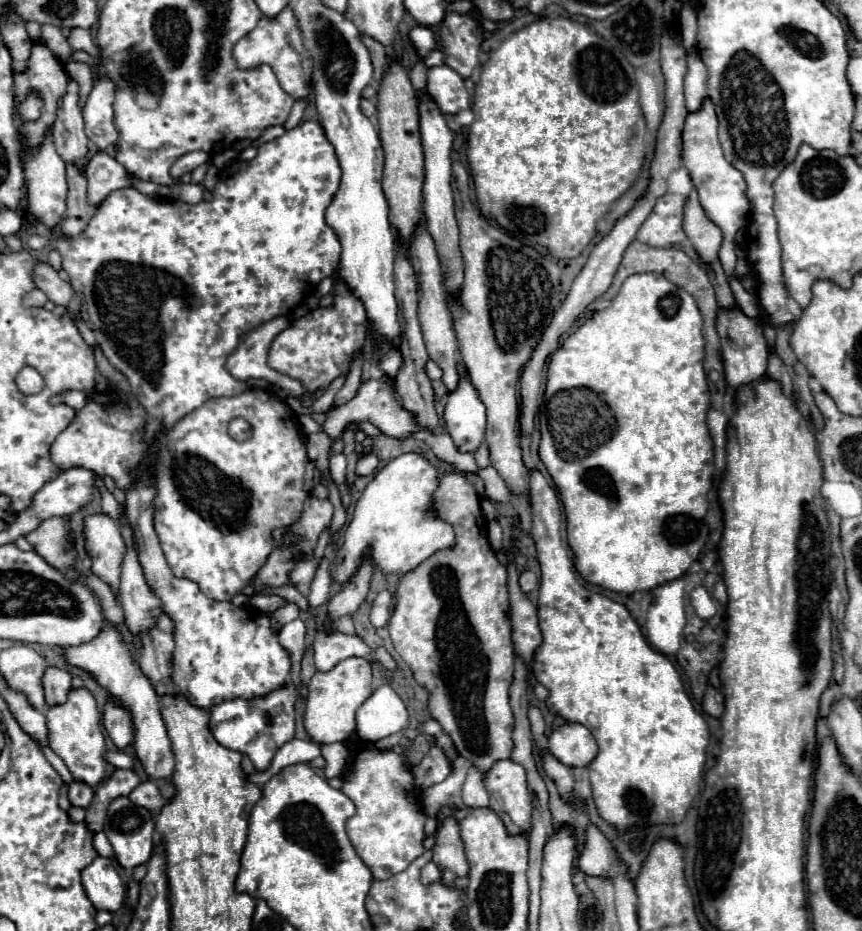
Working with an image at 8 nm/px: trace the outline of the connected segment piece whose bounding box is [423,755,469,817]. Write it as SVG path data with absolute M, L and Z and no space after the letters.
M459 755L457 761L453 763L451 775L443 783L435 783L423 791L423 811L429 817L437 817L439 809L445 805L451 805L455 809L463 807L461 787L467 777L467 769L469 769L469 761L465 761L465 757Z

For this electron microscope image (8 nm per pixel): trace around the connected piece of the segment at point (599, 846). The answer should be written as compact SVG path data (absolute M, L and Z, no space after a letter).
M591 825L587 829L585 851L579 855L579 869L587 875L607 875L607 877L625 873L625 867L609 857L609 845L611 841L595 825Z

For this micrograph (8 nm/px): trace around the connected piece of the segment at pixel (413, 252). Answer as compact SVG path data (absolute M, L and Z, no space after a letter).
M419 221L415 225L413 237L409 241L409 259L411 259L415 277L419 283L419 323L421 323L421 331L423 331L423 341L425 341L429 357L443 369L443 383L447 385L449 391L453 391L459 381L459 375L455 369L457 357L459 357L459 347L457 347L457 339L455 339L455 331L453 331L453 319L449 317L449 309L447 309L445 289L441 285L443 275L441 275L441 267L439 267L439 257L435 251L435 243L433 243L431 235L427 233L423 221Z

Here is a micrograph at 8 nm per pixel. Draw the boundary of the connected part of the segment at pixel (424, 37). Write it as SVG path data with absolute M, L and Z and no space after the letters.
M413 27L409 37L411 37L411 41L421 57L425 57L435 47L435 35L429 27Z

